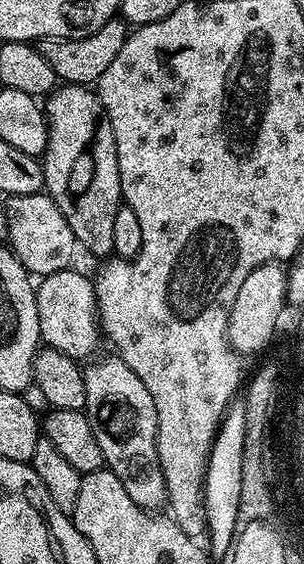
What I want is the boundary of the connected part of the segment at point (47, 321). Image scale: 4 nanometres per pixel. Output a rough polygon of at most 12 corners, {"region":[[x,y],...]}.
{"region":[[41,276],[40,340],[75,361],[98,347],[91,276]]}

